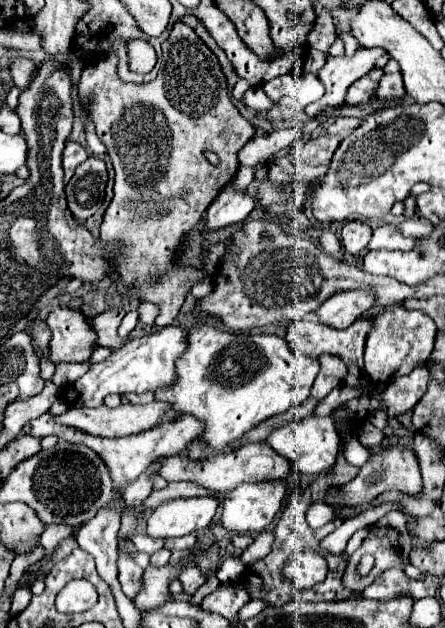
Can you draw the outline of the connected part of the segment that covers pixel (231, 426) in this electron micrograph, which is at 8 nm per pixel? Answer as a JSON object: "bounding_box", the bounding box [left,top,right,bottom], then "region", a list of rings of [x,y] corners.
{"bounding_box":[156,320,318,450],"region":[[[198,320],[198,324],[188,330],[188,348],[176,362],[176,372],[178,382],[172,388],[158,390],[156,400],[170,402],[174,414],[194,414],[204,420],[206,428],[202,436],[206,444],[216,450],[226,450],[226,446],[232,440],[238,440],[246,430],[306,400],[310,396],[312,382],[318,376],[318,358],[304,352],[292,352],[288,342],[274,334],[238,336],[222,332],[220,328]]]}

